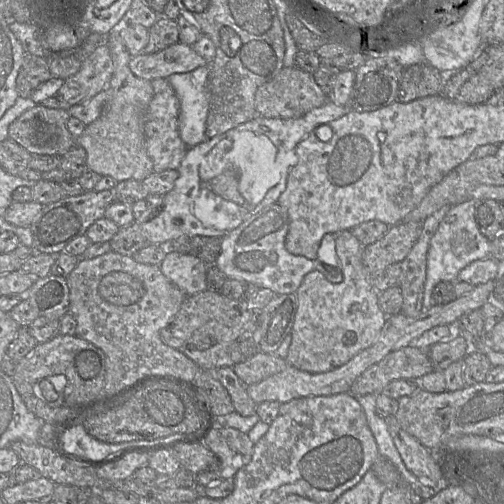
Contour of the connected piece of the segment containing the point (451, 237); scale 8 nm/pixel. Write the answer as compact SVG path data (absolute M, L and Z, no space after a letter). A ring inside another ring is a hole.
M470 198L452 206L430 240L427 252L426 281L422 310L428 310L434 305L432 293L438 283L457 281L460 270L473 261L485 259L490 255L491 240L480 232L475 221L475 200Z

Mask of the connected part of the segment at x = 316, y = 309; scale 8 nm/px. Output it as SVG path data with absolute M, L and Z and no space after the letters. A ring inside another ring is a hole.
M351 230L336 233L335 242L343 274L341 282L332 283L320 271L312 270L303 277L295 293L297 310L286 361L288 365L309 373L333 370L370 347L387 317L379 307L379 292L374 289L372 277L362 262L364 246Z

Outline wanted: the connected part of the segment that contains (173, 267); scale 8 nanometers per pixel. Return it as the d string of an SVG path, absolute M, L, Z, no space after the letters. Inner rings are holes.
M167 251L160 264L163 275L176 285L186 296L207 290L205 262L192 254Z

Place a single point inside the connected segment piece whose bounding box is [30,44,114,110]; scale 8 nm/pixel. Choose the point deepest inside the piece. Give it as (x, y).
(95, 73)

